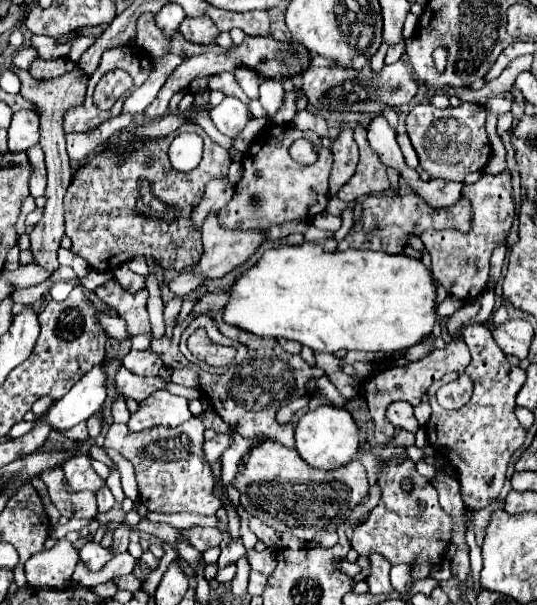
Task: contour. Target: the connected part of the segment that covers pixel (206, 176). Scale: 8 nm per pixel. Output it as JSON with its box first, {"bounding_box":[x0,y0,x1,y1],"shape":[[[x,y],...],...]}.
{"bounding_box":[63,121,229,273],"shape":[[[189,121],[179,131],[197,133],[205,141],[203,159],[201,159],[199,167],[195,167],[189,173],[175,171],[169,163],[167,147],[163,147],[163,145],[171,143],[171,139],[175,137],[175,133],[173,133],[161,141],[155,141],[155,143],[149,143],[149,145],[137,149],[133,155],[127,157],[127,161],[121,167],[117,167],[115,153],[112,155],[111,151],[104,150],[104,153],[95,155],[93,163],[83,165],[83,169],[77,171],[77,177],[73,177],[73,183],[69,185],[69,189],[65,193],[65,201],[63,201],[63,205],[65,205],[65,235],[73,243],[71,251],[77,253],[79,257],[83,257],[93,271],[107,273],[107,271],[115,269],[117,265],[123,265],[139,255],[151,257],[163,269],[175,269],[175,271],[183,271],[187,267],[199,263],[201,253],[203,253],[201,233],[191,223],[191,209],[195,209],[197,201],[201,201],[201,193],[203,193],[207,181],[211,181],[213,177],[227,175],[229,153],[227,153],[227,149],[217,145],[201,127],[197,127]]]}

